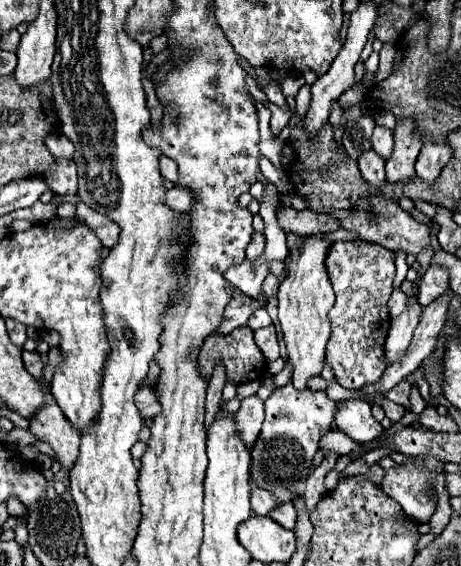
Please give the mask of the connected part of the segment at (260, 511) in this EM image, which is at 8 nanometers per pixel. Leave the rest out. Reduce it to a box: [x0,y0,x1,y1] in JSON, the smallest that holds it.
[250,487,278,515]

